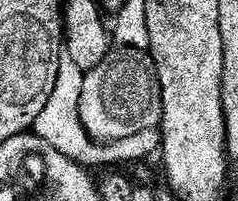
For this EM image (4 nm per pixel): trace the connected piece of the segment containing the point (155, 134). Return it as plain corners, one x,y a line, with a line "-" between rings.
62,55
60,60
59,78
56,79
55,90
48,99
47,106
33,127
34,135
44,141
46,147
59,150
64,157
73,161
78,167
97,168
99,166
115,166
129,164
143,160
151,155
155,156
161,149
161,131
158,128
143,130
128,138
112,141
97,141
82,126
79,114
79,98
85,81
84,73
79,70
69,56

